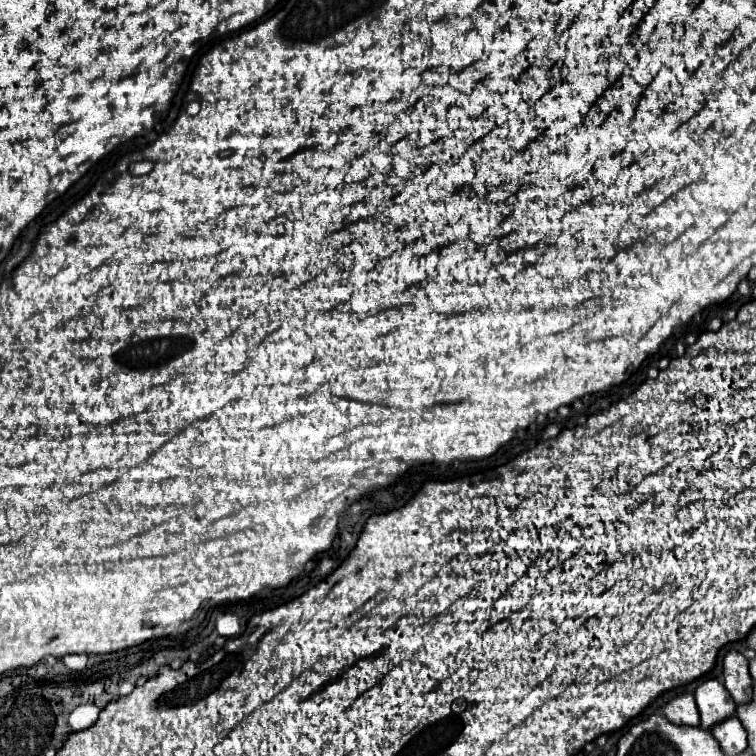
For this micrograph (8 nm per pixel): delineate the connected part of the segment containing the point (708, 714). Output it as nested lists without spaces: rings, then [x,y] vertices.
[[[706,679],[696,689],[696,703],[700,709],[700,727],[710,729],[712,723],[720,723],[720,719],[726,719],[736,711],[736,703],[732,701],[732,695],[726,691],[726,687],[718,679]]]

